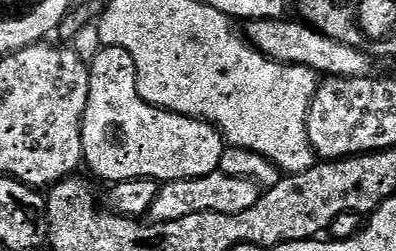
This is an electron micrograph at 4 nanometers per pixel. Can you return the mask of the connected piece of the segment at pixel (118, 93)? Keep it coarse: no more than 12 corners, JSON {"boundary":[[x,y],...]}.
{"boundary":[[134,56],[88,66],[84,162],[109,184],[217,173],[210,122],[151,106]]}

